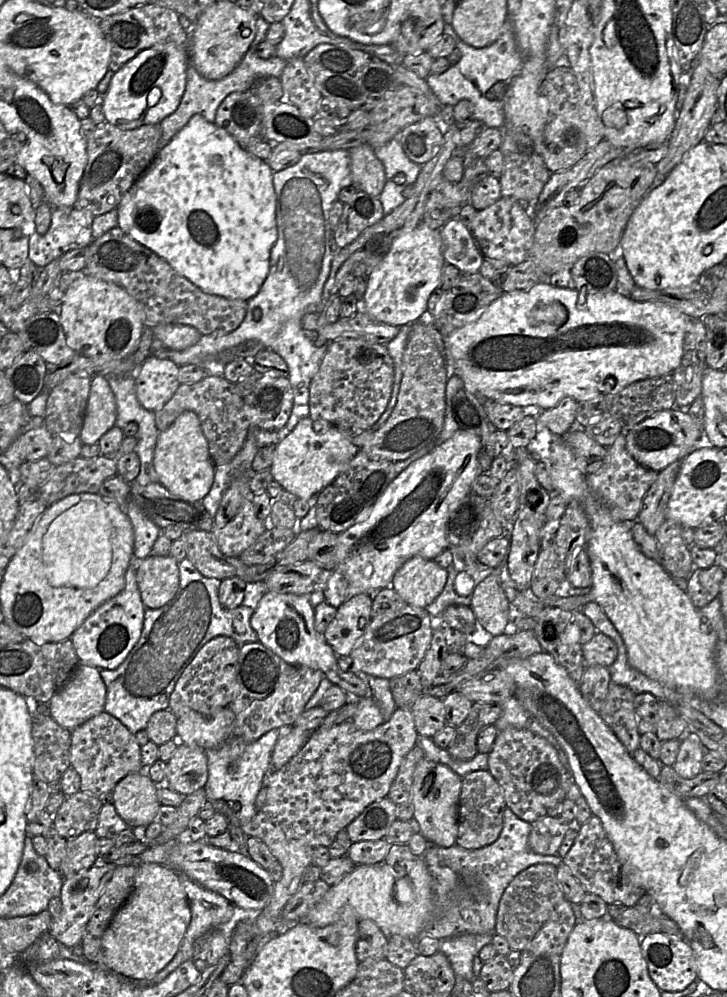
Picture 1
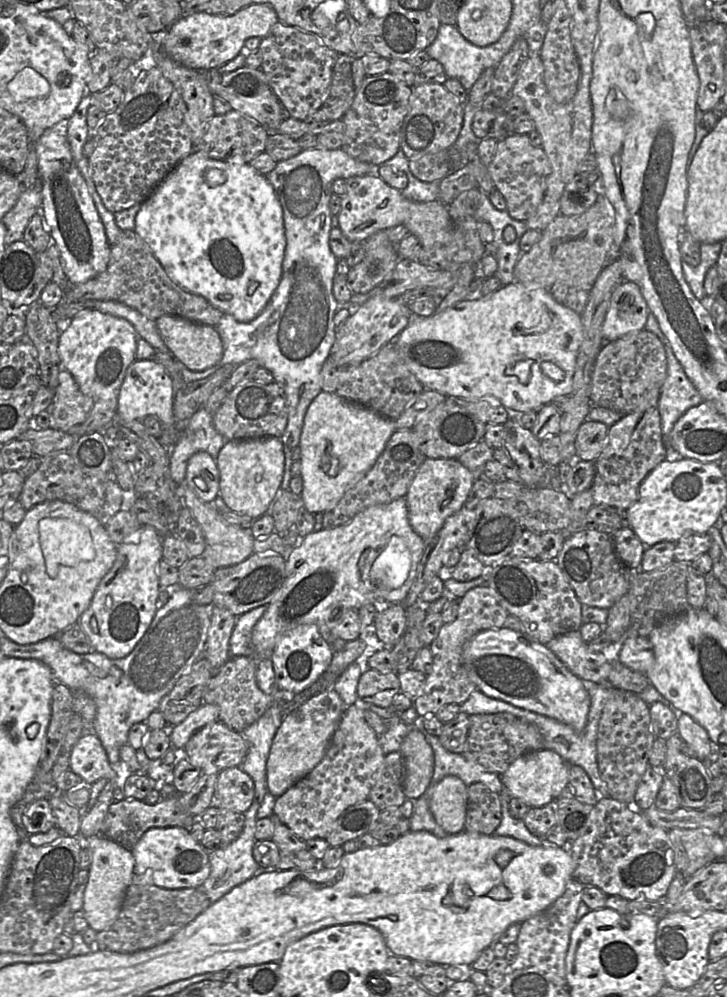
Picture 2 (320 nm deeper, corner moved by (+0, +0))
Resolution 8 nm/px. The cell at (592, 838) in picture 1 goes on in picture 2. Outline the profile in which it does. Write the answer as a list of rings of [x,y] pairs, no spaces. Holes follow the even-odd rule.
[[[610,797],[599,798],[591,811],[585,832],[567,845],[575,868],[573,878],[584,886],[595,886],[605,894],[627,900],[658,900],[663,898],[677,873],[668,830],[652,825],[642,813]]]

